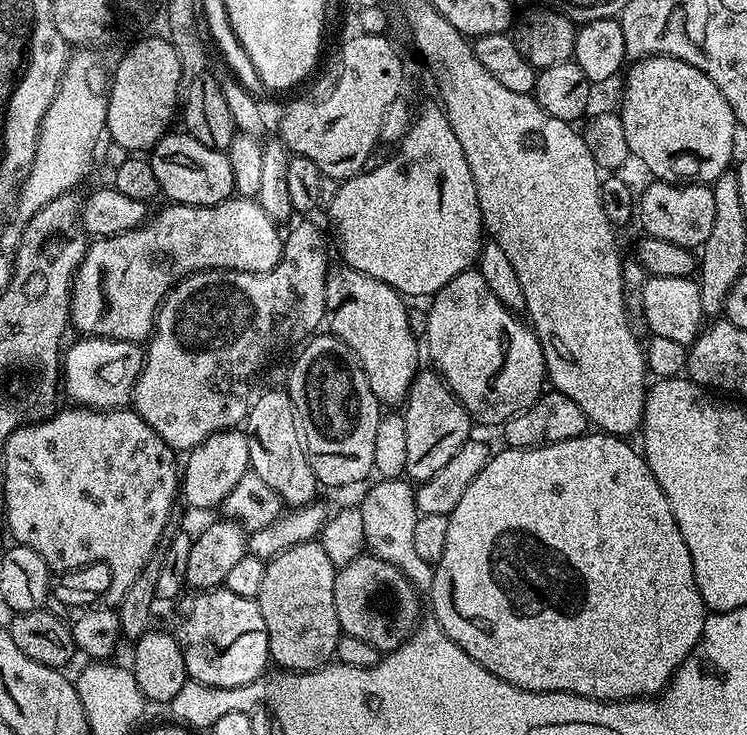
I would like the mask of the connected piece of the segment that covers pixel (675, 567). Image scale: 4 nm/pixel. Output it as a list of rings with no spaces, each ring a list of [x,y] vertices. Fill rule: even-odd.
[[[585,434],[567,440],[566,442],[558,442],[557,444],[547,444],[541,448],[509,448],[505,447],[504,452],[500,452],[491,457],[488,465],[482,470],[482,474],[478,474],[478,478],[474,478],[474,482],[470,482],[470,486],[466,486],[466,494],[462,494],[462,498],[458,501],[458,506],[454,506],[454,510],[448,515],[448,529],[446,530],[446,550],[442,553],[442,558],[431,573],[432,578],[432,612],[431,615],[438,622],[438,626],[446,633],[462,650],[466,650],[466,654],[470,654],[470,658],[474,658],[474,662],[478,662],[486,670],[490,670],[490,674],[494,674],[498,678],[502,678],[506,682],[510,682],[514,687],[520,688],[522,692],[569,692],[577,698],[586,700],[638,700],[641,698],[651,698],[657,694],[663,693],[668,687],[668,683],[672,680],[672,676],[678,670],[678,666],[682,666],[682,662],[693,652],[694,646],[699,642],[700,636],[704,634],[704,621],[706,619],[706,609],[704,607],[704,599],[698,590],[698,582],[694,578],[694,566],[690,558],[690,550],[686,546],[686,542],[680,533],[678,522],[674,518],[674,514],[670,510],[670,502],[666,498],[666,494],[662,490],[662,486],[658,486],[658,482],[654,478],[654,474],[650,470],[650,466],[644,461],[643,455],[639,451],[636,452],[628,445],[627,439],[610,436],[607,434]]]

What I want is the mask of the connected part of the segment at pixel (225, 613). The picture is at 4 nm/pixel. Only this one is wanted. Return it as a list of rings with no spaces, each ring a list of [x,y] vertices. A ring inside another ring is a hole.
[[[223,586],[196,590],[188,595],[179,601],[180,629],[175,629],[174,635],[180,642],[189,677],[215,688],[237,688],[261,679],[269,667],[270,657],[268,631],[266,622],[262,622],[260,605],[250,598],[230,594]]]

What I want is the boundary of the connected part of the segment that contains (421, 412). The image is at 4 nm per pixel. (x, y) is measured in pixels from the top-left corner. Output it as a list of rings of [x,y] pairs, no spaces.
[[[435,370],[417,372],[403,405],[402,415],[406,422],[404,476],[412,482],[434,478],[434,474],[438,474],[438,470],[442,470],[442,466],[446,466],[446,462],[450,462],[450,458],[454,458],[454,454],[458,454],[458,450],[462,450],[464,443],[473,435],[472,417]]]

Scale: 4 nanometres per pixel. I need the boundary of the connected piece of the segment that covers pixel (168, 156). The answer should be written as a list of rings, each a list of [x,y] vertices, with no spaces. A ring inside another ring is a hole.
[[[169,131],[150,149],[154,178],[158,178],[161,193],[173,204],[193,204],[205,208],[221,204],[234,192],[234,174],[230,170],[227,151],[219,152],[202,146],[193,136],[183,131]]]

